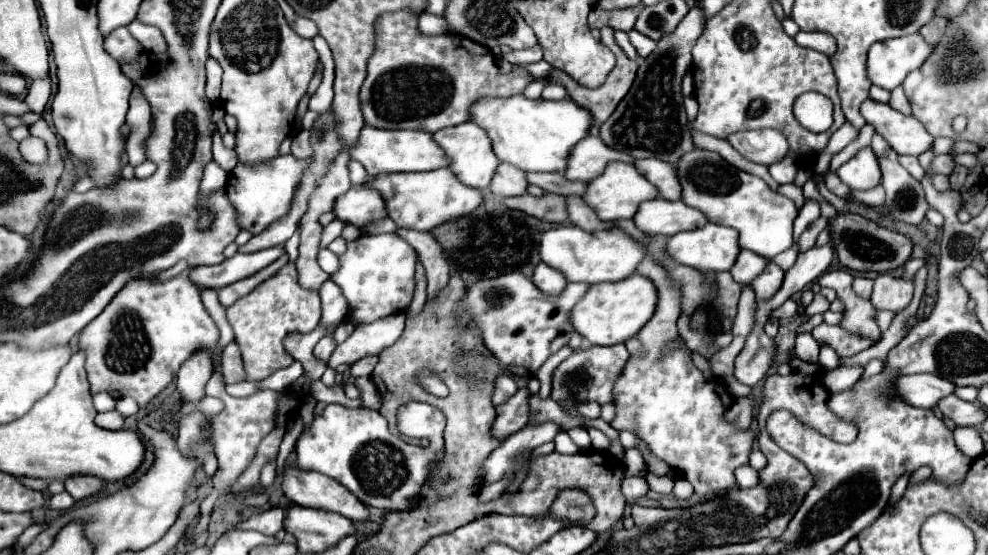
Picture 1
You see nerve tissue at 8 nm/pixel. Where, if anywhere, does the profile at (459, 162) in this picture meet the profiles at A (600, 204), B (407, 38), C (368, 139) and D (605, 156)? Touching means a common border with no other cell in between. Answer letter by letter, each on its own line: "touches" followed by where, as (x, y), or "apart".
A: apart
B: touches (453, 126)
C: touches (443, 149)
D: apart

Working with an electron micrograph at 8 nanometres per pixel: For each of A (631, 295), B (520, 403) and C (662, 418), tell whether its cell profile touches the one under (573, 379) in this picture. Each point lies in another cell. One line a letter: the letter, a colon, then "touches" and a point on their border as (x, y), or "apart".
A: touches (606, 345)
B: apart
C: touches (618, 379)

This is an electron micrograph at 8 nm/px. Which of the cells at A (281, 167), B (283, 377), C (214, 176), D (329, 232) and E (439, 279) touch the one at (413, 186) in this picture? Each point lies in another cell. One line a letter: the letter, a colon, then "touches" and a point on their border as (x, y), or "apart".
A: apart
B: apart
C: apart
D: apart
E: touches (414, 229)

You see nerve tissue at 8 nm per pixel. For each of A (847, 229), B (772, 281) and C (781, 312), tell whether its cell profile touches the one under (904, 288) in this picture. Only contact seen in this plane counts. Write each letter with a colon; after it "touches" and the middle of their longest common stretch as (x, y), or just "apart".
A: touches (887, 272)
B: apart
C: apart

